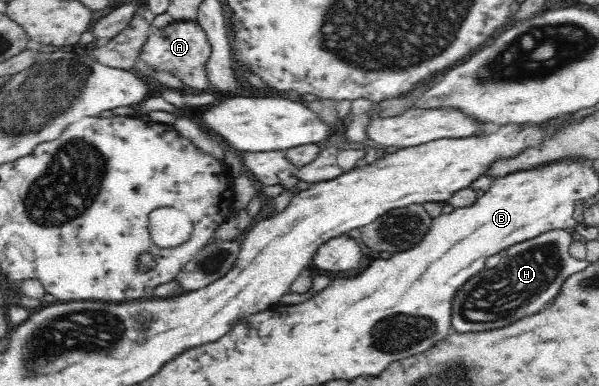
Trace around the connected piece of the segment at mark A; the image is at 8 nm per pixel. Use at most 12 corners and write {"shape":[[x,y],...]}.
{"shape":[[200,24],[152,27],[140,58],[188,87],[213,89]]}

